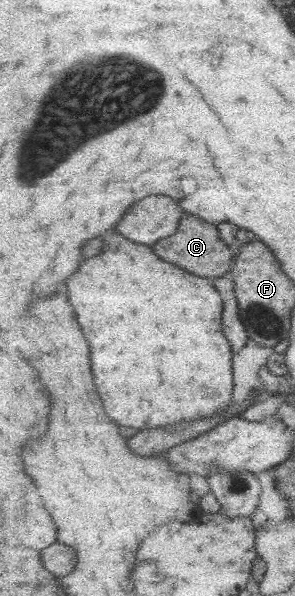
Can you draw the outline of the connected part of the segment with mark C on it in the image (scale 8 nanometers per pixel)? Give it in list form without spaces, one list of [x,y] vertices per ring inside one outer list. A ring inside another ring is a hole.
[[[188,212],[185,213],[186,215],[183,215],[181,219],[179,230],[152,246],[155,254],[200,277],[214,279],[223,277],[226,272],[231,273],[235,266],[237,250],[223,240],[216,224],[200,217],[194,217]]]

